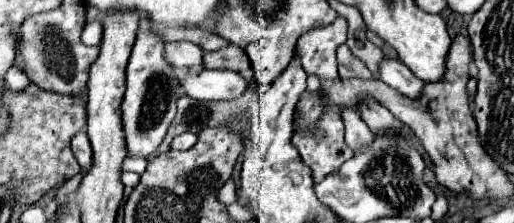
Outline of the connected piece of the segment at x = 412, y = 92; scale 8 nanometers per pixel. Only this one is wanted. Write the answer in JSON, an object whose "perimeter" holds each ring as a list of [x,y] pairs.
{"perimeter":[[[386,58],[380,66],[380,78],[382,82],[386,82],[388,86],[392,86],[394,90],[398,90],[400,94],[418,100],[422,96],[422,88],[424,82],[420,78],[416,78],[402,62],[394,60],[394,58]]]}

